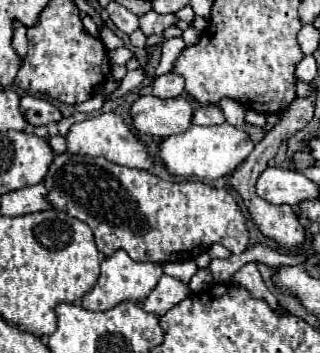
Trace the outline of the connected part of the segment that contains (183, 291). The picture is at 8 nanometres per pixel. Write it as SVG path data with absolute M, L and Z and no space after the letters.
M162 274L160 282L156 284L156 288L144 298L144 300L138 300L136 304L150 312L150 314L166 314L172 306L176 306L182 298L186 298L186 294L190 292L188 284L182 284L180 280L168 276L168 274Z

